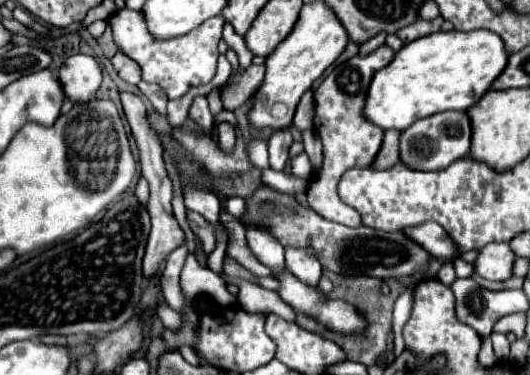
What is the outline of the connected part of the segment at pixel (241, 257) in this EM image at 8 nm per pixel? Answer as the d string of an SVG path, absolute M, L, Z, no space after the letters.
M223 210L220 213L220 221L228 232L229 240L226 254L236 259L239 264L253 274L257 276L270 276L272 271L260 263L249 249L245 236L245 226L243 227L241 221Z

